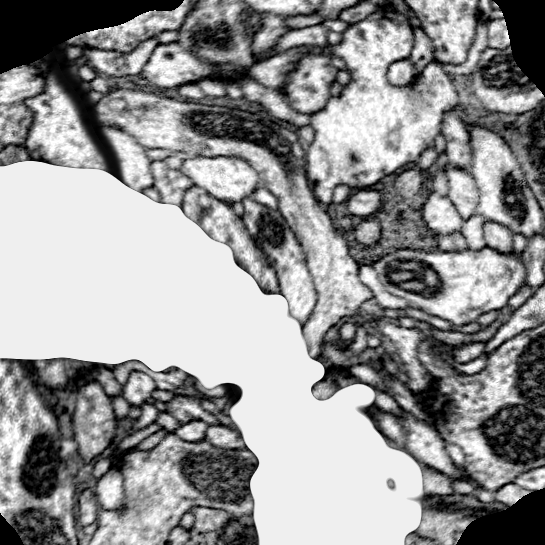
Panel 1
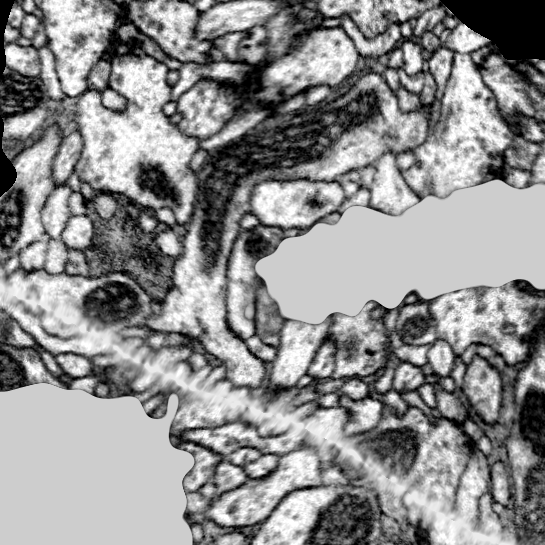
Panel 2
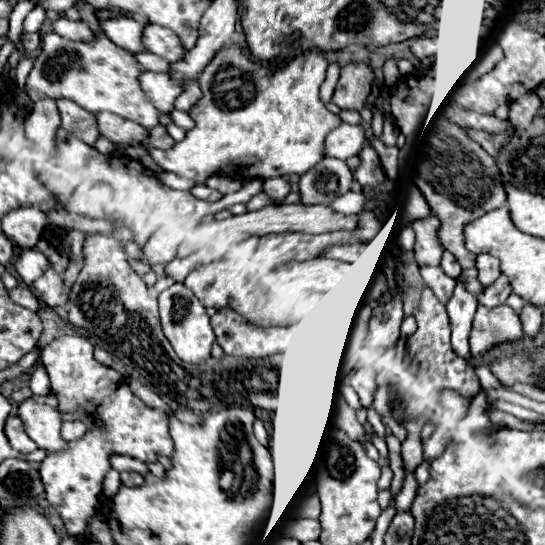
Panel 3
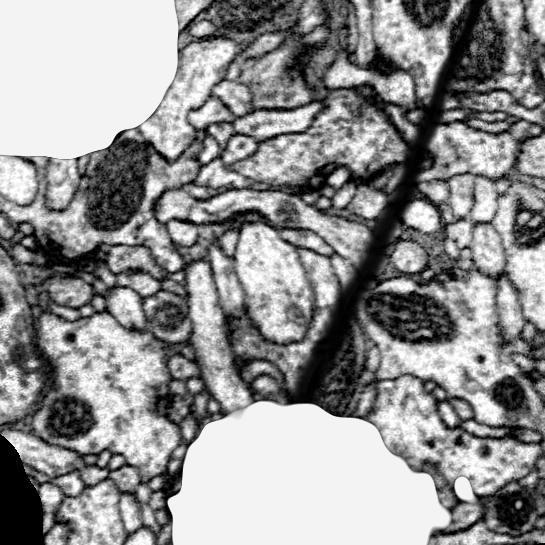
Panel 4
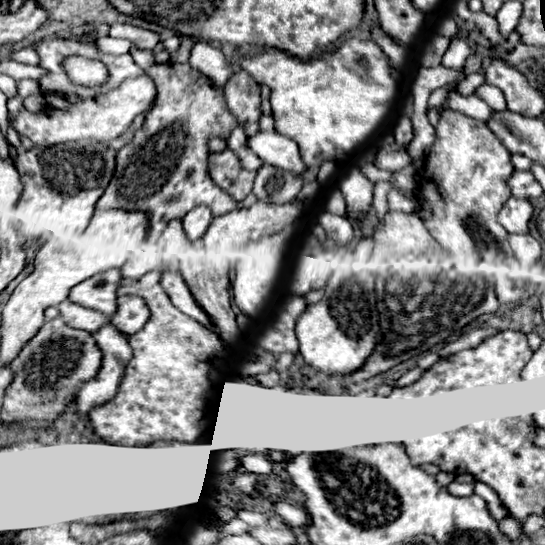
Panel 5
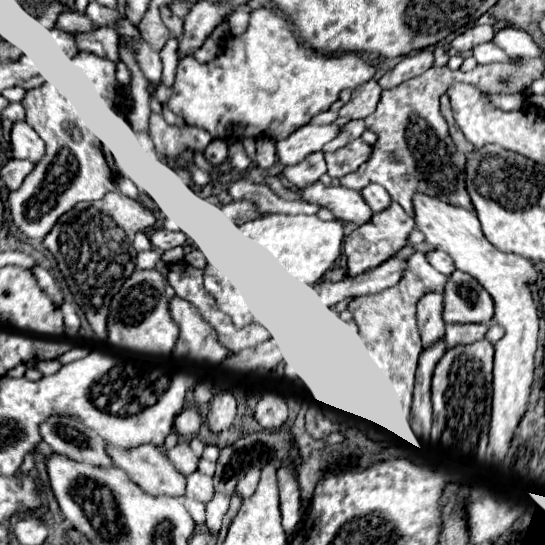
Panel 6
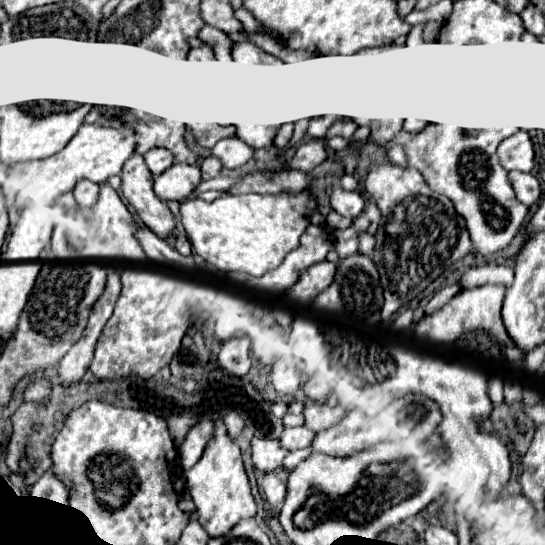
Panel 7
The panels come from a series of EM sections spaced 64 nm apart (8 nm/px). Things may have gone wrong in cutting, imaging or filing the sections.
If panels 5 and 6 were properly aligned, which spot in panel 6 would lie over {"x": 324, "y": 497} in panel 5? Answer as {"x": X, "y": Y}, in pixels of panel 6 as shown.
{"x": 171, "y": 383}

